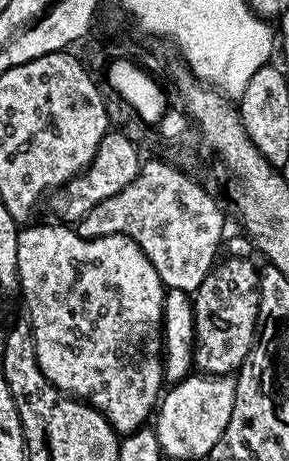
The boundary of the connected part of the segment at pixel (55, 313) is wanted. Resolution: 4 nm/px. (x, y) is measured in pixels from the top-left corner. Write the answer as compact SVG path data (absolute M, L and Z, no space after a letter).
M29 224L17 232L17 281L19 283L19 294L25 297L25 310L29 313L28 325L33 332L33 347L39 368L55 388L59 388L69 397L89 403L95 407L100 414L105 415L111 425L124 436L133 434L142 429L145 422L150 421L151 415L159 405L159 399L163 394L163 379L165 370L163 363L163 339L162 322L164 320L164 300L167 287L159 280L159 272L155 272L155 264L147 260L147 256L126 234L112 234L102 238L84 238L79 236L76 229L69 224L53 224L57 226L37 226Z

